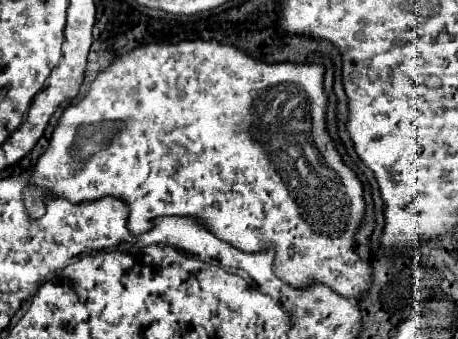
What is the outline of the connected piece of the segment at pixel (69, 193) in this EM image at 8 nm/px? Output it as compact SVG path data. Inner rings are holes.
M183 40L177 44L147 44L139 46L119 58L115 58L107 68L103 68L97 78L91 82L87 96L65 108L61 114L47 150L41 154L37 164L31 168L29 174L29 188L25 190L25 204L27 212L33 218L41 218L45 214L45 196L53 198L65 198L73 204L91 202L103 196L119 198L129 208L127 228L133 236L145 234L153 228L153 220L157 216L191 216L199 224L203 224L209 232L213 232L219 240L225 240L227 244L235 244L237 250L243 252L263 252L273 248L275 250L275 262L273 270L275 274L285 280L293 288L309 288L313 284L325 284L333 292L351 298L361 300L363 294L373 284L373 264L367 264L359 258L355 252L355 232L363 222L365 214L364 187L359 182L357 174L343 164L335 142L331 140L327 132L327 94L323 88L323 76L325 66L323 64L297 64L297 62L279 62L279 64L267 64L245 50L239 50L237 46L223 44L217 40Z

